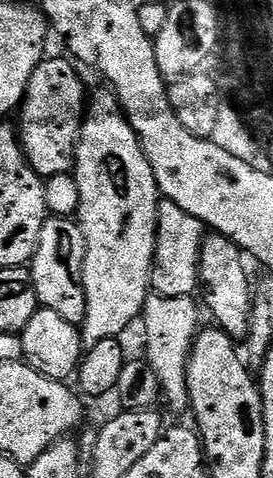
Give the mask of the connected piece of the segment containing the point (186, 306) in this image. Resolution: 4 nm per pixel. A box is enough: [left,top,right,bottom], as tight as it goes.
[142,294,200,416]

